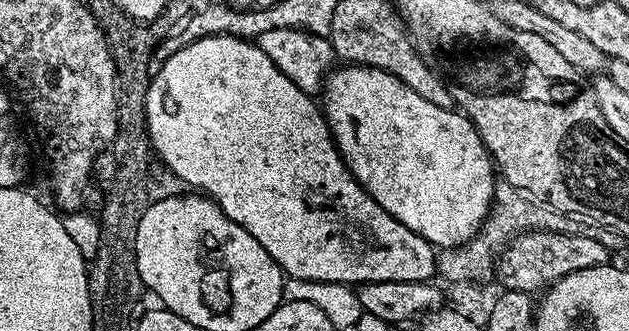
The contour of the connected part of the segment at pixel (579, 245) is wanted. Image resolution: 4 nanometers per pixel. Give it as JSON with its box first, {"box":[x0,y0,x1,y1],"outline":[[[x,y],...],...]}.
{"box":[496,230,611,295],"outline":[[[526,230],[515,236],[510,245],[501,251],[496,262],[496,278],[498,274],[499,280],[503,282],[501,285],[507,290],[519,290],[533,295],[534,290],[545,291],[547,286],[572,272],[605,266],[611,261],[610,257],[610,247],[600,244],[600,240],[592,240],[592,236],[581,232],[561,234],[551,230]]]}

